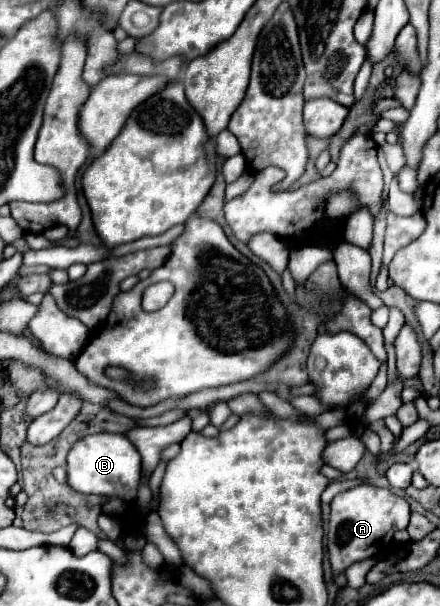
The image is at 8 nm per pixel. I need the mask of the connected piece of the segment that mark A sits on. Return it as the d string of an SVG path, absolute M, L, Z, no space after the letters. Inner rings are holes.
M360 484L346 492L340 492L330 502L330 524L328 524L328 554L332 574L338 576L358 560L370 558L394 540L394 532L406 530L410 524L410 506L404 498L392 494L386 488ZM392 538L392 540L390 540Z

